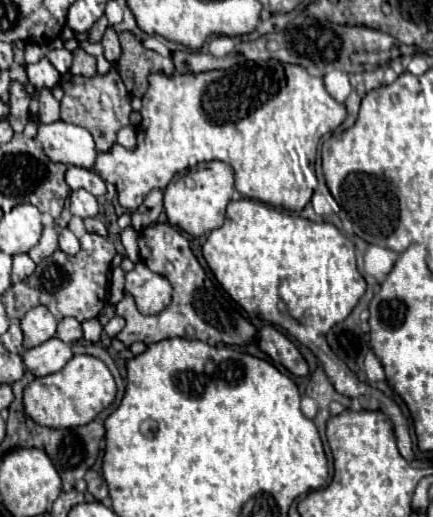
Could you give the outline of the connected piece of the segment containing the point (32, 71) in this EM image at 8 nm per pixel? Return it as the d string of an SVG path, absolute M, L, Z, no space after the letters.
M42 57L42 59L40 59L38 63L34 63L34 65L26 65L26 73L28 73L28 77L30 77L30 83L32 83L34 87L38 87L38 89L42 89L42 87L52 89L52 87L58 85L58 81L60 81L58 69L54 69L54 65L52 65L46 57Z

